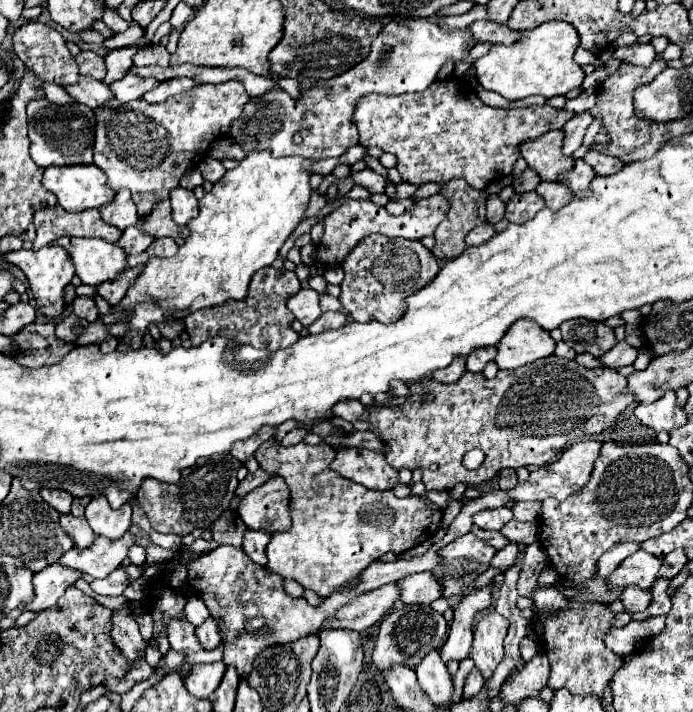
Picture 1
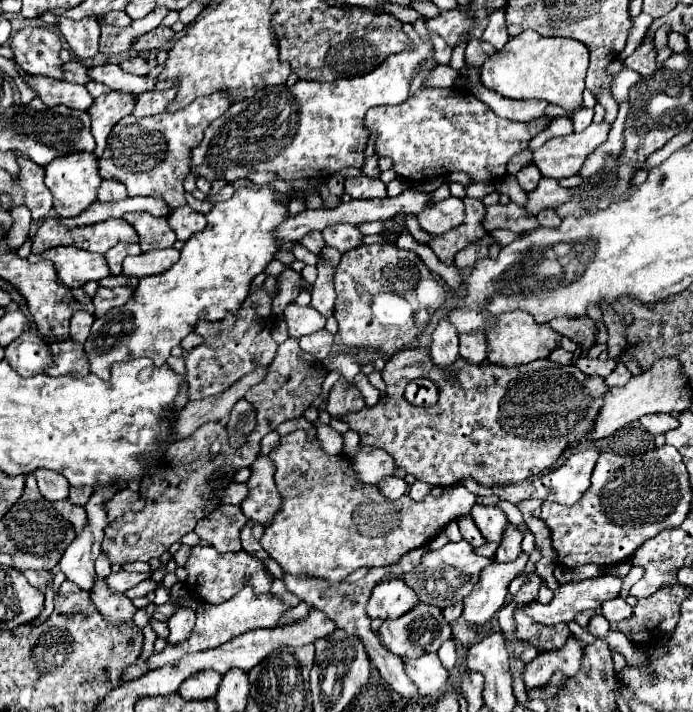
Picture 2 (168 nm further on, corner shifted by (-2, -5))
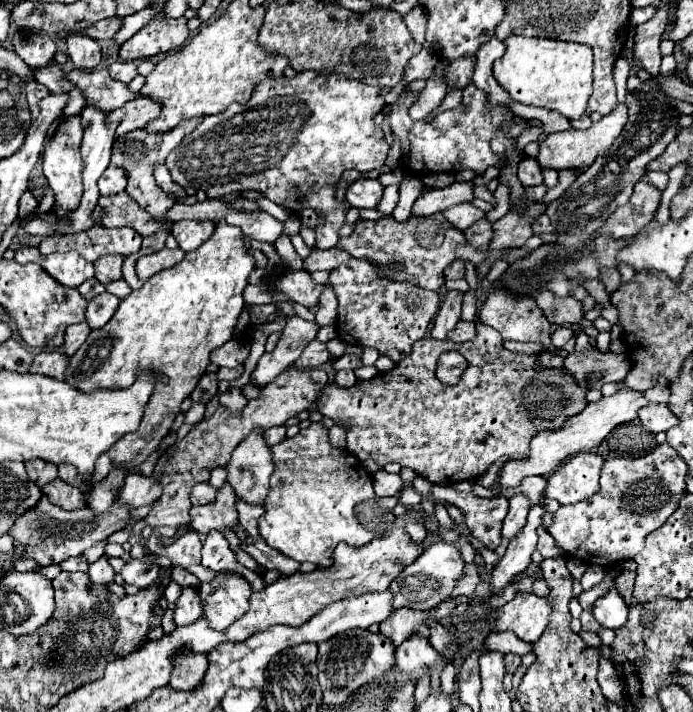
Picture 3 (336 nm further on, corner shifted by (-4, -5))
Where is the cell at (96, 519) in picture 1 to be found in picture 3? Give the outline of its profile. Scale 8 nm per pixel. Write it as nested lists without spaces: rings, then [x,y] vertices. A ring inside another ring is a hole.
[[[132,473],[132,477],[126,477],[126,485],[120,489],[118,501],[122,505],[136,509],[142,505],[152,505],[160,495],[162,487],[158,487],[158,483],[152,477]]]

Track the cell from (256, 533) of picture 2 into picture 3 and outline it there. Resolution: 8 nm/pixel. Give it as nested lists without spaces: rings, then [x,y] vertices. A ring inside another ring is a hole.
[[[238,501],[238,515],[240,515],[240,525],[248,533],[248,537],[260,537],[258,519],[264,515],[264,507],[246,505],[246,503]]]

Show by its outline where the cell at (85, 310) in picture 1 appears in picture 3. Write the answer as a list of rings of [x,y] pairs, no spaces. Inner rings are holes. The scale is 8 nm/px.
[[[84,321],[70,325],[70,327],[66,329],[66,337],[64,337],[64,345],[62,345],[64,353],[66,353],[66,355],[74,355],[74,353],[78,351],[78,347],[86,341],[88,333],[90,333],[90,327],[88,327]]]

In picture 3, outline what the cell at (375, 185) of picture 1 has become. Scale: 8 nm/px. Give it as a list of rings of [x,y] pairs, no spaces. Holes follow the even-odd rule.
[[[362,177],[346,189],[346,201],[358,209],[360,207],[376,207],[382,199],[382,191],[384,191],[384,187],[380,185],[380,181]]]

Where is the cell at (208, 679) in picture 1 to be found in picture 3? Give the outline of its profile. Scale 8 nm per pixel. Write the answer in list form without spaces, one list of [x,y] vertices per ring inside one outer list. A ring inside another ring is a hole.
[[[182,657],[182,661],[178,661],[178,669],[174,669],[174,677],[170,677],[170,687],[178,691],[196,689],[202,683],[206,669],[208,657]]]

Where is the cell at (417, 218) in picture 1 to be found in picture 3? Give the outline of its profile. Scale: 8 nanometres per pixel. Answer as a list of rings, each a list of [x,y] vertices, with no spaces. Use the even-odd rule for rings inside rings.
[[[460,203],[460,205],[454,205],[454,207],[446,209],[442,215],[444,215],[444,219],[446,219],[452,227],[464,231],[464,229],[468,229],[470,225],[474,225],[474,221],[478,221],[480,217],[484,217],[484,211],[476,209],[472,203]]]

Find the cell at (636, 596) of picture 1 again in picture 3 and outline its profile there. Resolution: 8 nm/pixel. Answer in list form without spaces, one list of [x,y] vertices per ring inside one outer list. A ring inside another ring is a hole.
[[[610,589],[606,597],[600,597],[592,607],[594,619],[608,629],[618,629],[628,621],[628,605],[624,599],[616,593],[616,589]]]

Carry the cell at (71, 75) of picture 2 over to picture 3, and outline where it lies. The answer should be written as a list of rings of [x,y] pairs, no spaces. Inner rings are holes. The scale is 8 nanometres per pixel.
[[[48,65],[46,69],[36,69],[34,77],[38,77],[38,81],[46,85],[52,93],[68,93],[74,87],[74,83],[66,79],[66,71],[60,65]]]

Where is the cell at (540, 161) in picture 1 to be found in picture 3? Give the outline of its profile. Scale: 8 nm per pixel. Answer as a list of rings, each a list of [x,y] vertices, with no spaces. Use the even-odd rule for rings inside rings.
[[[616,105],[612,113],[604,115],[598,123],[592,123],[590,129],[586,131],[578,131],[574,127],[566,129],[566,131],[560,131],[560,133],[550,133],[542,145],[540,145],[540,153],[538,153],[538,163],[540,167],[550,167],[550,169],[556,169],[556,171],[562,171],[562,169],[588,169],[594,159],[598,155],[602,155],[612,143],[614,139],[620,135],[620,131],[624,129],[628,121],[628,109],[626,105]]]

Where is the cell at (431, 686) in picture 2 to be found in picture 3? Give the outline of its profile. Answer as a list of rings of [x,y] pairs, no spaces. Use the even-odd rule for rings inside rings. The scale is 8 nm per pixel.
[[[410,637],[396,647],[396,667],[408,675],[422,667],[434,667],[440,659],[442,655],[424,637]]]

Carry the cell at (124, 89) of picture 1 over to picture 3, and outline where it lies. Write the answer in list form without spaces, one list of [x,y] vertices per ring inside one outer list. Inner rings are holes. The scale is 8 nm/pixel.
[[[86,105],[84,111],[80,113],[82,117],[82,127],[84,127],[84,139],[82,139],[82,161],[84,161],[84,169],[82,169],[82,179],[84,179],[84,195],[82,195],[82,201],[80,201],[80,207],[74,211],[74,213],[68,213],[70,217],[70,225],[66,227],[58,227],[58,233],[76,233],[76,231],[82,231],[82,229],[88,229],[92,227],[90,225],[90,209],[94,209],[94,205],[98,203],[98,187],[96,187],[96,181],[100,179],[100,175],[106,171],[106,167],[110,165],[110,153],[112,153],[112,143],[114,143],[114,135],[116,135],[116,129],[114,125],[118,123],[108,123],[106,117],[108,117],[108,111],[102,111],[98,109],[96,105]]]

